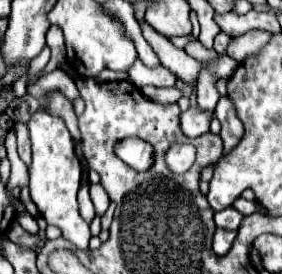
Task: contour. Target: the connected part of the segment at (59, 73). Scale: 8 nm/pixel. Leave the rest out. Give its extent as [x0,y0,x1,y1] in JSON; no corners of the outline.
[27,70,79,100]

